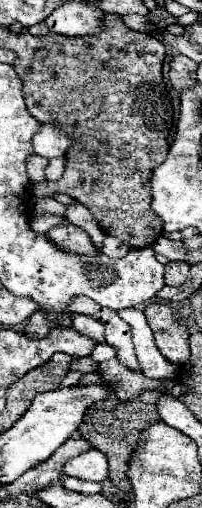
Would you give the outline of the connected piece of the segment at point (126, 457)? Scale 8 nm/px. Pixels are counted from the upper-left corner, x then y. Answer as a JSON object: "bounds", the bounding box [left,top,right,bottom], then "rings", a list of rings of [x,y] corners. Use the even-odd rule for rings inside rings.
{"bounds":[79,392,161,492],"rings":[[[143,392],[141,398],[131,400],[131,404],[119,404],[117,396],[111,396],[111,400],[99,402],[93,408],[87,410],[87,416],[83,418],[83,424],[79,426],[79,434],[93,444],[95,448],[99,448],[101,452],[107,454],[109,460],[109,480],[121,488],[123,492],[131,492],[131,482],[127,476],[127,464],[131,460],[133,450],[137,448],[139,442],[139,434],[149,428],[151,424],[161,422],[161,416],[157,414],[157,398],[159,394],[153,392]]]}

